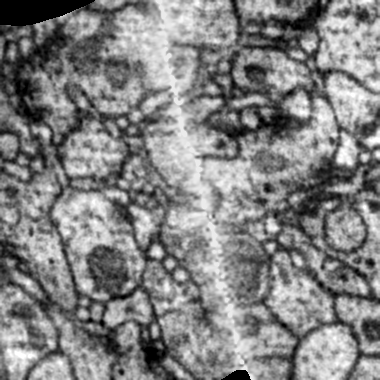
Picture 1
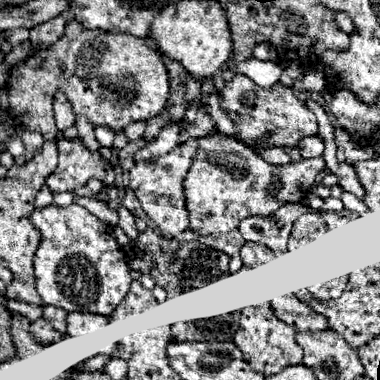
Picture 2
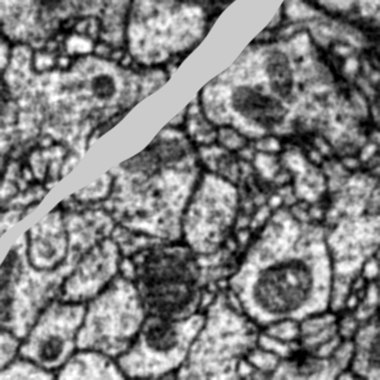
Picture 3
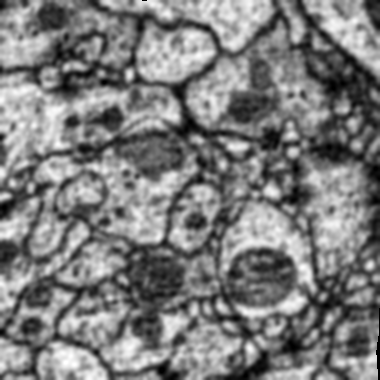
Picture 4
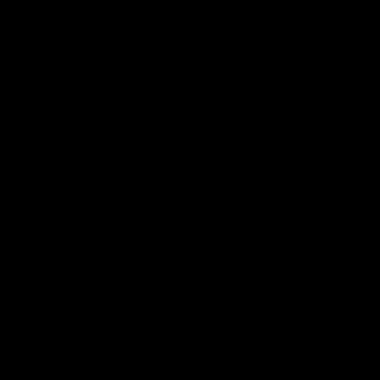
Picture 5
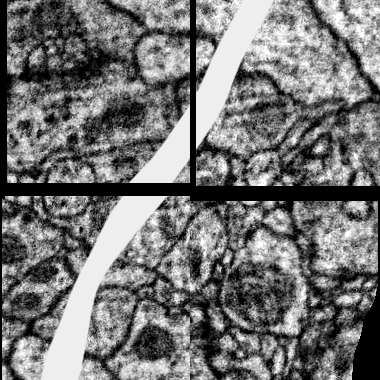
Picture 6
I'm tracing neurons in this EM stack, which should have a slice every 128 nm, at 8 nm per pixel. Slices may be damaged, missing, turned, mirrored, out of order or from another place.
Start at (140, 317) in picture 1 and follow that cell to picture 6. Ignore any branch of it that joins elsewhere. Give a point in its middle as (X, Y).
(268, 344)

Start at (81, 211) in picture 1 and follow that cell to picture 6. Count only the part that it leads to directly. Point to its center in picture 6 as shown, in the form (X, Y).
(263, 292)

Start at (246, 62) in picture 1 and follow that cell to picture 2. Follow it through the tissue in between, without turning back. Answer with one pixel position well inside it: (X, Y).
(273, 118)

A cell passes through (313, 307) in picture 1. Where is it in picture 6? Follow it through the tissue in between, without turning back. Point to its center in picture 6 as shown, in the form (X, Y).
(103, 324)

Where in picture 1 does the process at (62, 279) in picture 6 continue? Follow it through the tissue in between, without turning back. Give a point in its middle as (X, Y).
(377, 327)

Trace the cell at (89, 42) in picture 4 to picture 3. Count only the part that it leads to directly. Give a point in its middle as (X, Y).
(89, 26)

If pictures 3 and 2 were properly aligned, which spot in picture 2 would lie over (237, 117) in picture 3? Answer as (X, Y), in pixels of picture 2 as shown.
(124, 118)

